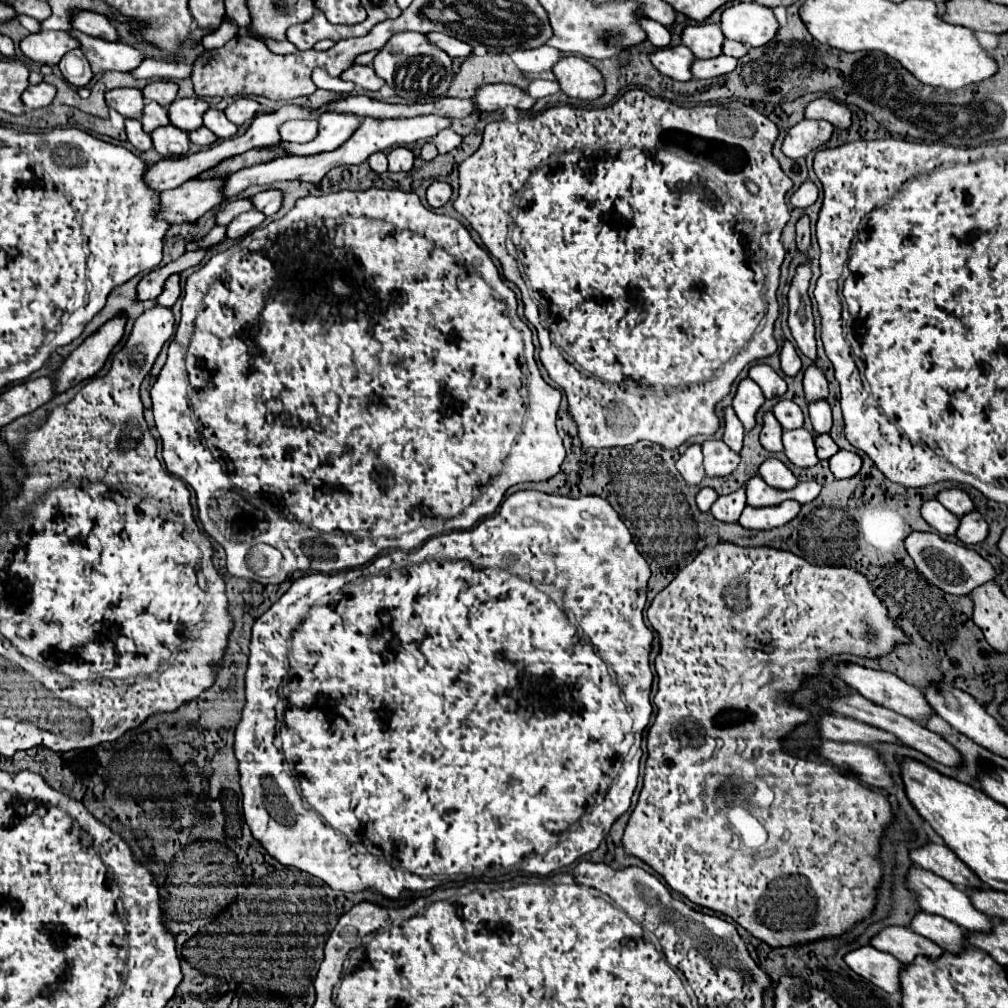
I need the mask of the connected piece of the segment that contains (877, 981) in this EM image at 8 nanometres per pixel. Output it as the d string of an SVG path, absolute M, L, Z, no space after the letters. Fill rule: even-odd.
M865 945L855 951L849 951L843 959L857 975L865 977L867 981L881 987L883 991L887 991L887 993L899 991L899 973L897 971L899 971L901 963L891 953Z

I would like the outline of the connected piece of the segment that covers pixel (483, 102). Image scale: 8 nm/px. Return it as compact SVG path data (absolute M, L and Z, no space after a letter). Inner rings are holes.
M491 83L491 85L479 85L475 89L473 103L475 103L475 111L497 111L507 105L525 111L533 107L535 99L525 95L519 87L505 85L505 83Z

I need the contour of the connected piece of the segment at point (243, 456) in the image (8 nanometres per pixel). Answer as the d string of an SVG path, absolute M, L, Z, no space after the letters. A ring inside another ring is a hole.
M371 187L367 191L337 191L321 197L313 195L303 197L283 219L277 219L265 227L247 233L233 247L211 257L207 265L201 267L201 271L195 271L193 277L187 279L185 299L189 299L189 295L197 295L201 299L197 303L183 301L183 311L181 311L183 317L169 343L167 363L161 369L151 389L153 413L163 443L165 465L175 477L179 477L183 483L195 489L199 519L203 523L203 529L213 541L217 541L225 549L227 571L231 575L269 585L285 581L295 569L337 573L351 567L361 567L363 563L377 557L381 551L393 551L393 549L411 551L413 547L421 545L423 541L435 535L449 533L455 529L469 529L479 519L491 515L499 507L505 491L511 485L525 481L545 481L559 473L561 463L565 459L565 447L555 427L561 391L543 381L539 367L535 363L532 331L517 314L516 295L505 285L493 261L491 263L489 261L491 259L487 251L473 241L469 231L457 219L433 213L431 209L423 207L423 203L415 193ZM325 273L327 273L327 319L325 319ZM277 365L287 365L287 431L285 427L279 425L281 377L265 377L265 373ZM257 543L271 543L275 549L283 553L281 571L269 579L257 577L247 567L245 555Z

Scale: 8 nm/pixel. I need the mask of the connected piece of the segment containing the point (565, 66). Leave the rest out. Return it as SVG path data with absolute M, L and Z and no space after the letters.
M561 57L559 63L555 63L553 73L561 91L573 99L593 101L603 95L601 73L581 57Z

